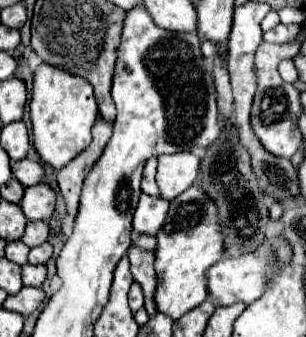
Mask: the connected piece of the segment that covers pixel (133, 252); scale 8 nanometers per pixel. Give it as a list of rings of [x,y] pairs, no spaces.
[[[135,245],[129,247],[127,257],[131,261],[133,279],[139,281],[141,287],[143,287],[143,293],[145,293],[145,309],[153,317],[157,313],[155,303],[153,303],[153,293],[155,293],[155,285],[157,285],[157,277],[155,277],[155,269],[153,269],[153,259],[155,257],[153,257],[151,251],[139,249]]]

